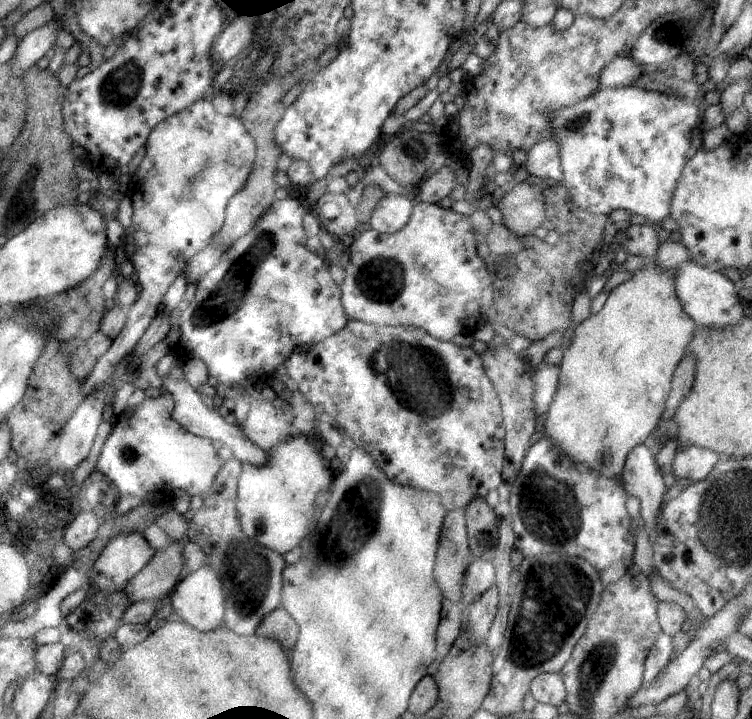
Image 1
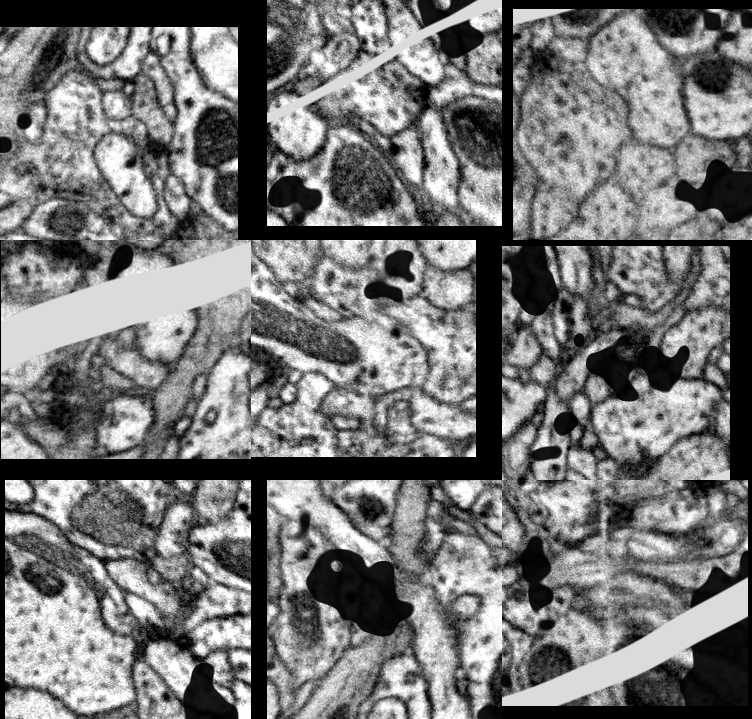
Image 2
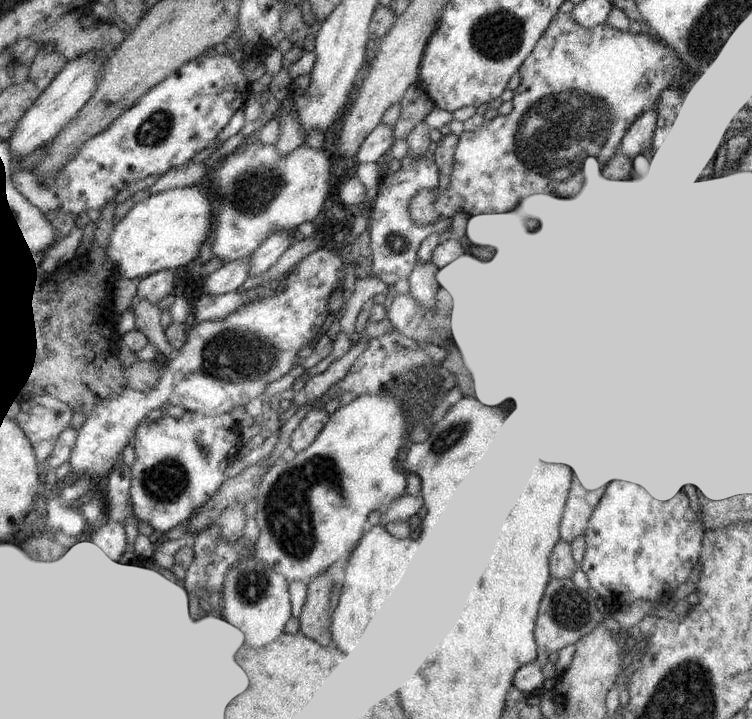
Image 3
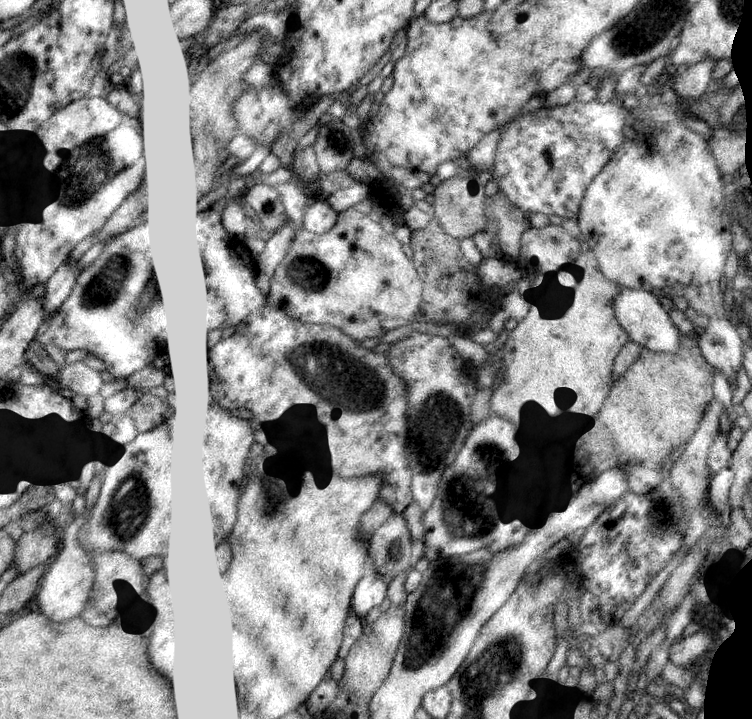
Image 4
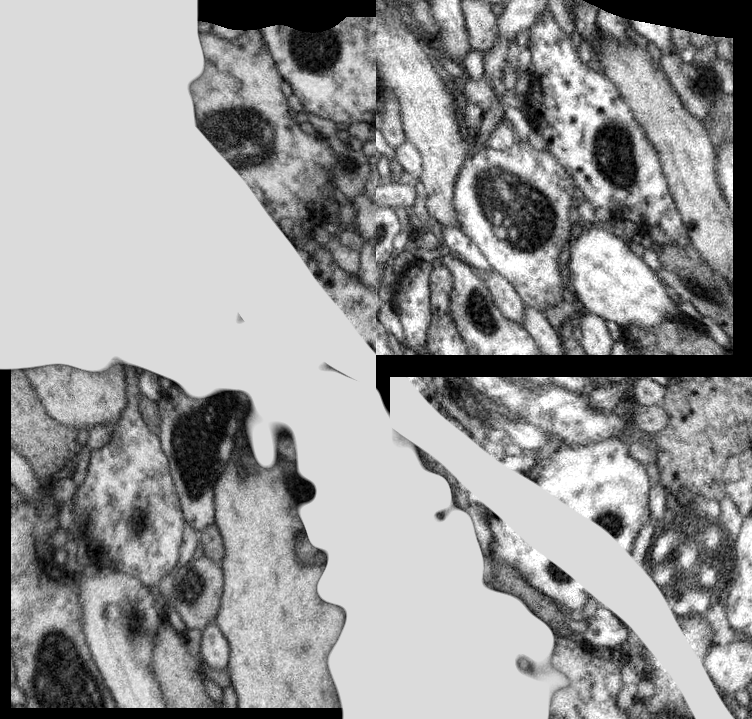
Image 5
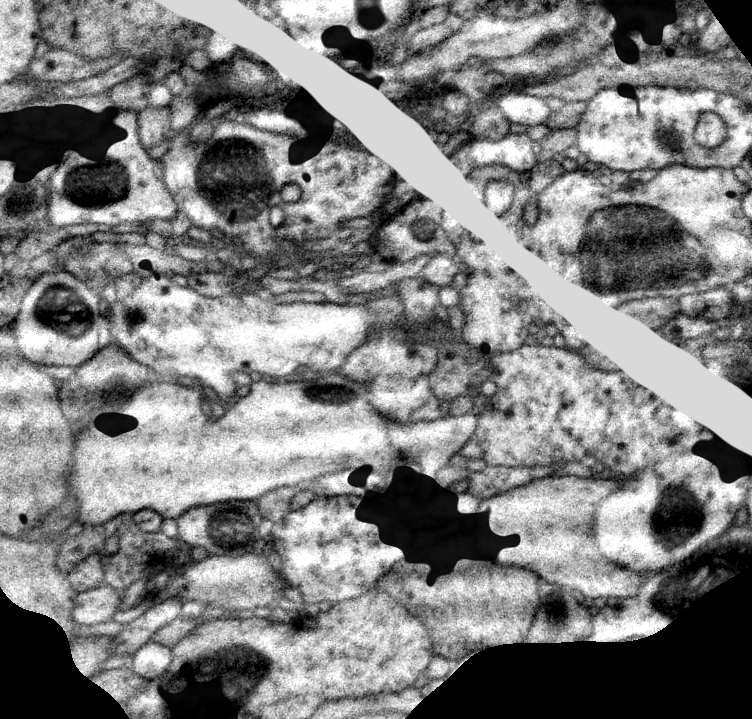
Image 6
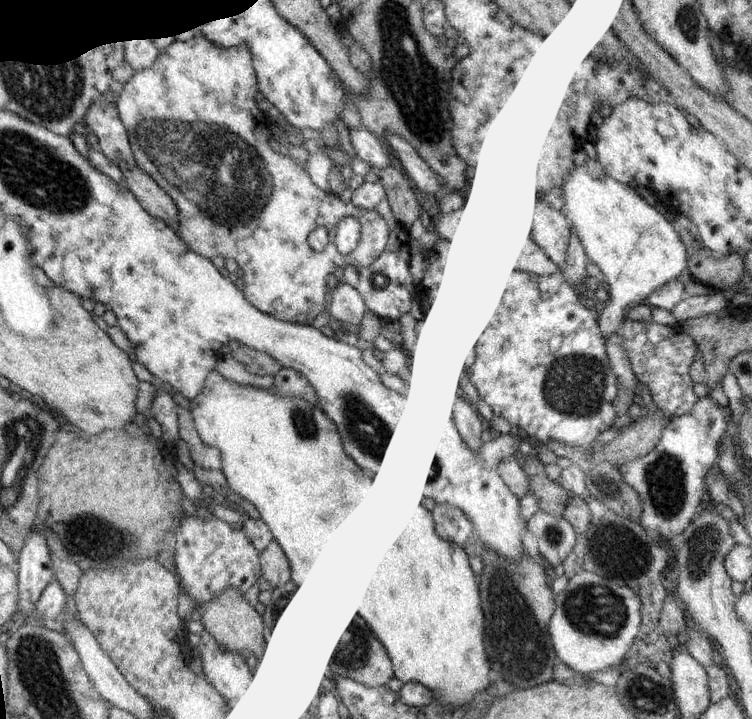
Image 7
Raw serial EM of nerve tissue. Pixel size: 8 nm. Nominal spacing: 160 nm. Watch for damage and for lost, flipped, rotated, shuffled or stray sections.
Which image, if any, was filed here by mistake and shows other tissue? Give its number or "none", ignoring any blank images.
2

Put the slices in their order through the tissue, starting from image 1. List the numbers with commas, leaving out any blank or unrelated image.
1, 4, 5, 3, 6, 7

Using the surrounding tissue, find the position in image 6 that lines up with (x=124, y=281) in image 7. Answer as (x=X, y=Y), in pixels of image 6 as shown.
(x=602, y=430)

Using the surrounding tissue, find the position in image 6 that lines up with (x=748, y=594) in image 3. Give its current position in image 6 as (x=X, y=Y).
(x=360, y=662)

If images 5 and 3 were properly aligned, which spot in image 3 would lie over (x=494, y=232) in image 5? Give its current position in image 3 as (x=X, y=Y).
(x=269, y=212)

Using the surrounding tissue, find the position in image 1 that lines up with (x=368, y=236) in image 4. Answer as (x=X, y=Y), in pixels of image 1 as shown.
(x=445, y=238)

